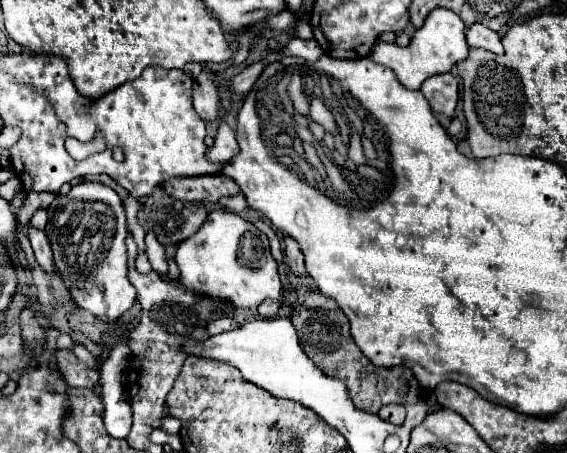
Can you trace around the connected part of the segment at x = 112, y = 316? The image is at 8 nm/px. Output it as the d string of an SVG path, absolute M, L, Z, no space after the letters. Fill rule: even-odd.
M78 182L66 194L56 196L48 208L46 236L52 246L56 274L68 288L72 302L106 324L116 322L126 310L132 308L136 300L136 288L128 280L128 258L126 258L126 242L124 242L126 234L128 234L126 216L124 216L124 206L120 202L120 196L106 184Z

